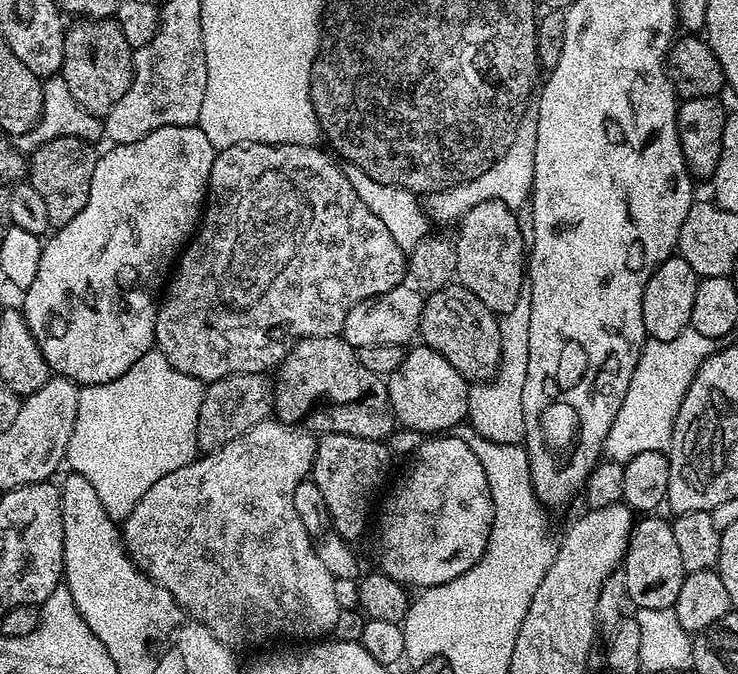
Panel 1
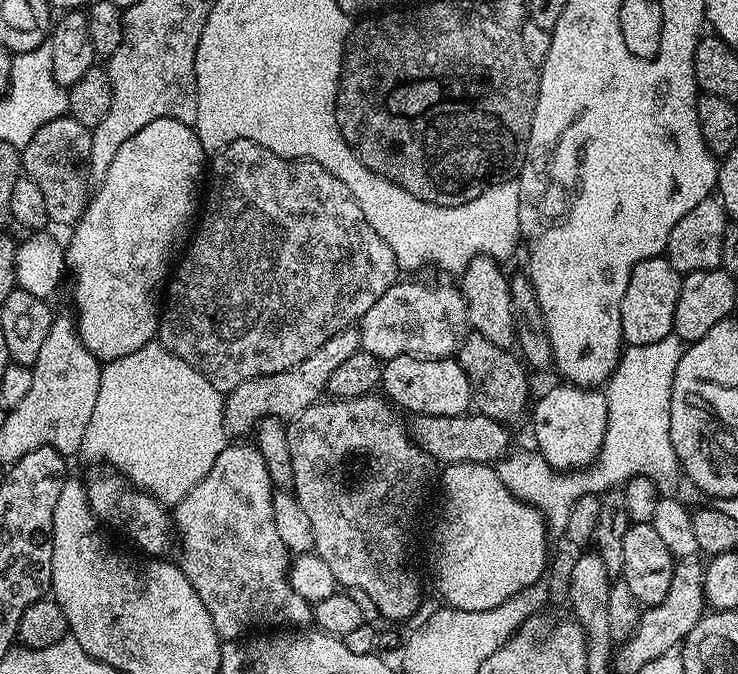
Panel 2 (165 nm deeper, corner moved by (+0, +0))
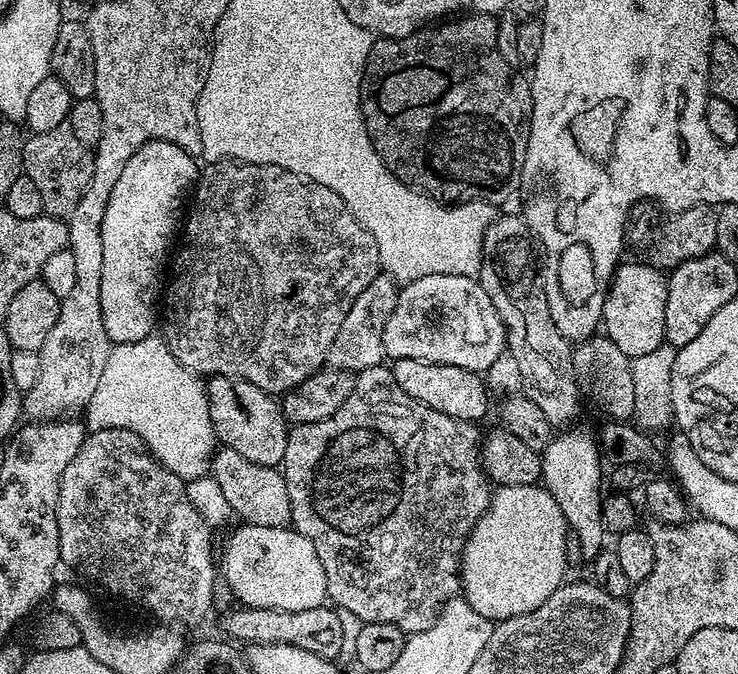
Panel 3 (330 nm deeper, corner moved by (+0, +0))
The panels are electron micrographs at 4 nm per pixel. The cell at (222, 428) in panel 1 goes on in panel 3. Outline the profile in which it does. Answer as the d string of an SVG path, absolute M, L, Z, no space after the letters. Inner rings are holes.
M381 274L354 298L350 306L350 314L342 318L342 327L334 338L328 351L327 363L334 368L341 368L350 373L358 373L367 368L384 364L384 331L390 314L394 314L394 306L398 302L398 285L391 276Z

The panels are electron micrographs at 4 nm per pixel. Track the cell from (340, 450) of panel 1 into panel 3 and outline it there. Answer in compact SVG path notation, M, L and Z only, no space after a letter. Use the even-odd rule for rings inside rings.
M384 364L355 373L355 378L356 389L350 394L350 398L346 398L346 402L342 402L342 406L338 406L338 410L334 410L334 414L330 414L330 418L322 418L322 422L297 424L288 429L282 471L286 494L290 496L290 524L297 532L310 538L310 542L314 542L314 550L318 550L322 570L326 570L327 599L337 609L350 610L350 614L357 616L365 624L392 623L405 634L429 630L430 626L434 626L443 604L461 591L460 554L464 550L464 542L492 501L494 488L480 464L481 425L471 420L450 418L450 414L442 414L438 410L430 410L430 406L422 406L422 402L410 398L410 394L401 390L391 367Z

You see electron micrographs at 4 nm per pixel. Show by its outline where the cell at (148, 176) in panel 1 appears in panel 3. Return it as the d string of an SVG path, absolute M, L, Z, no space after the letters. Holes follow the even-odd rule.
M151 140L136 151L134 158L130 158L130 162L126 162L126 167L122 170L118 183L114 185L114 190L110 192L110 202L106 202L106 218L102 218L102 282L100 283L100 301L102 302L102 322L106 326L108 339L112 341L113 345L138 342L142 338L153 335L155 328L152 327L155 324L157 327L158 309L162 300L162 280L160 284L160 275L163 272L165 275L166 265L170 260L168 240L174 239L173 241L175 241L177 239L178 229L181 227L182 217L186 212L186 201L189 199L190 193L193 191L198 179L196 163L198 163L197 157L186 154L186 150L182 150L182 146L178 146L174 142L166 142L165 140Z

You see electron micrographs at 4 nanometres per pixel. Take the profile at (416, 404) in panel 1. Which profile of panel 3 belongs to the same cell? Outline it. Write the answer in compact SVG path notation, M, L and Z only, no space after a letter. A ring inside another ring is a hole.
M398 360L391 365L391 370L401 390L422 402L422 406L430 406L430 410L473 422L483 421L488 412L490 393L485 377L479 372L471 372L462 366L431 364L425 360Z

